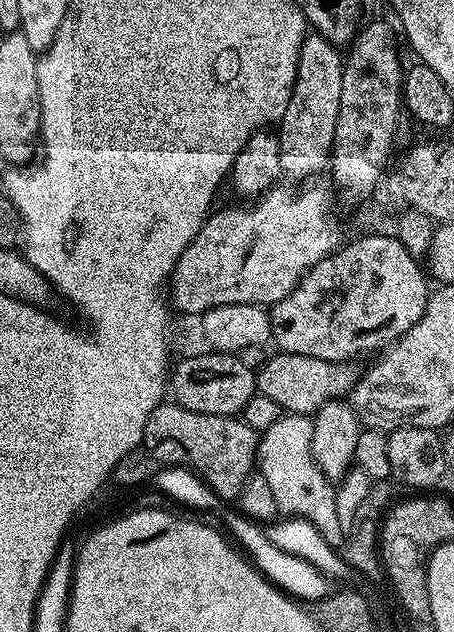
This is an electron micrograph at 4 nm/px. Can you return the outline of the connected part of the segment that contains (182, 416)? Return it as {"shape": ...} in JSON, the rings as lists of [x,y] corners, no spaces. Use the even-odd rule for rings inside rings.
{"shape":[[[176,403],[158,405],[149,412],[145,424],[144,444],[157,445],[158,458],[166,457],[169,463],[184,463],[221,499],[240,498],[242,487],[255,469],[258,440],[258,430],[252,429],[240,416],[207,415]]]}

